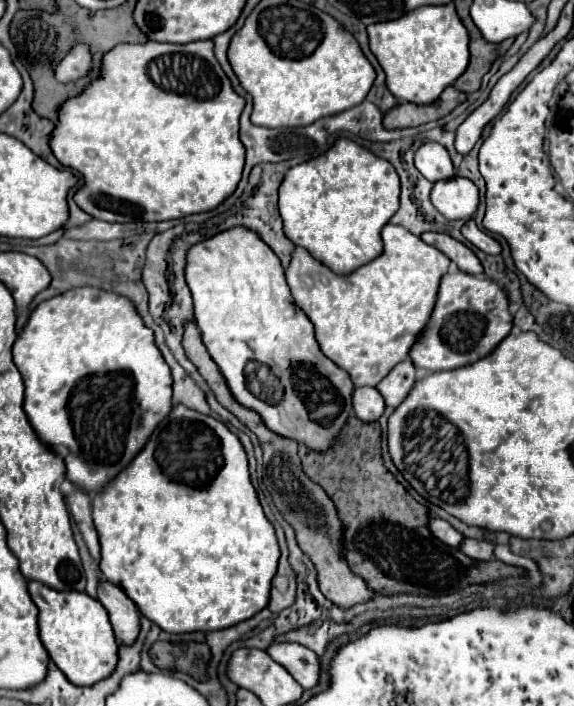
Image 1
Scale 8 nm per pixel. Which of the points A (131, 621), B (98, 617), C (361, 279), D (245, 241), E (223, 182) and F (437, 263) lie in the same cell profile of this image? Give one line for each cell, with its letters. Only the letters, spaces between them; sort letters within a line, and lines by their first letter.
A
B
C F
D
E

